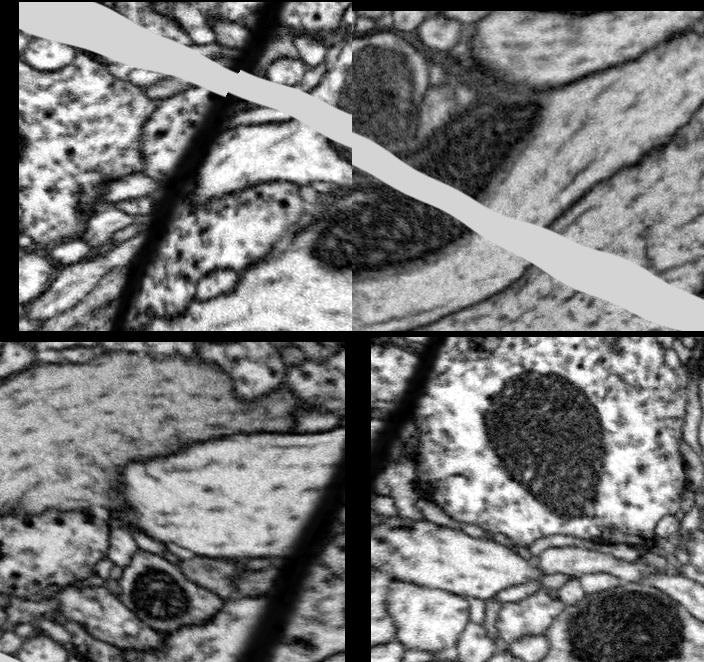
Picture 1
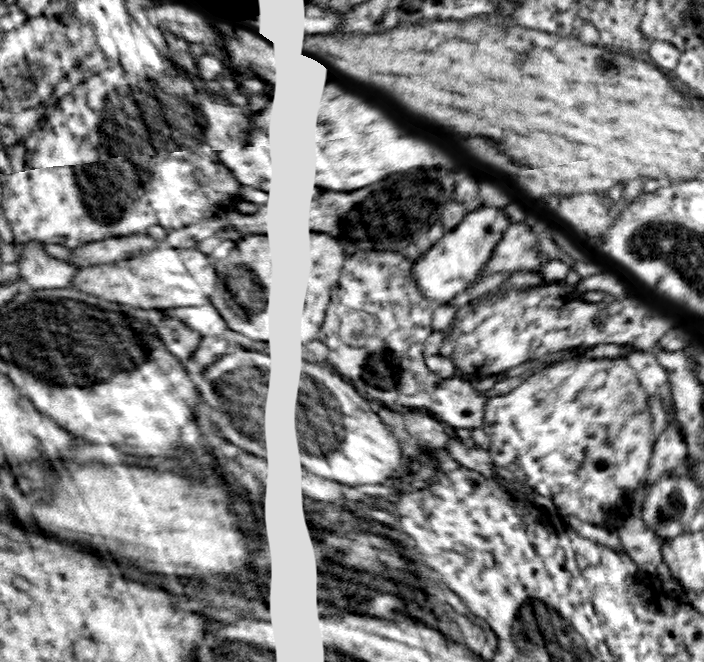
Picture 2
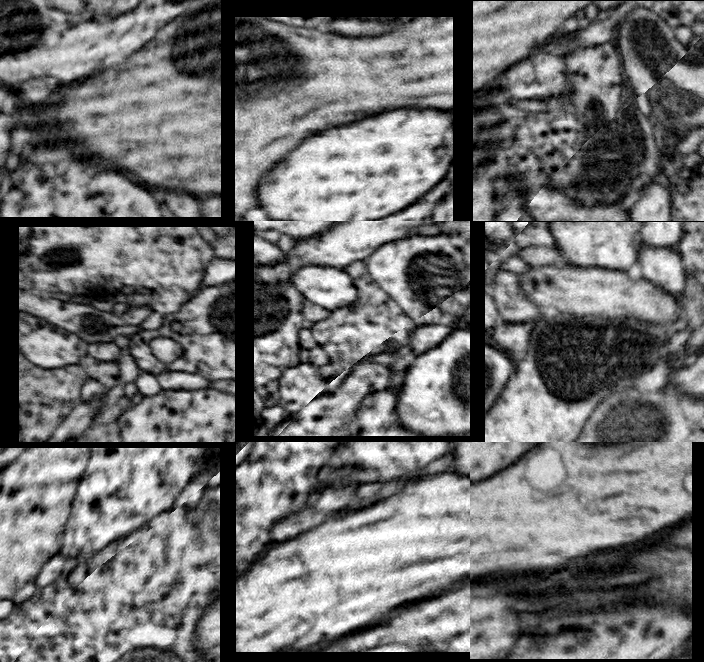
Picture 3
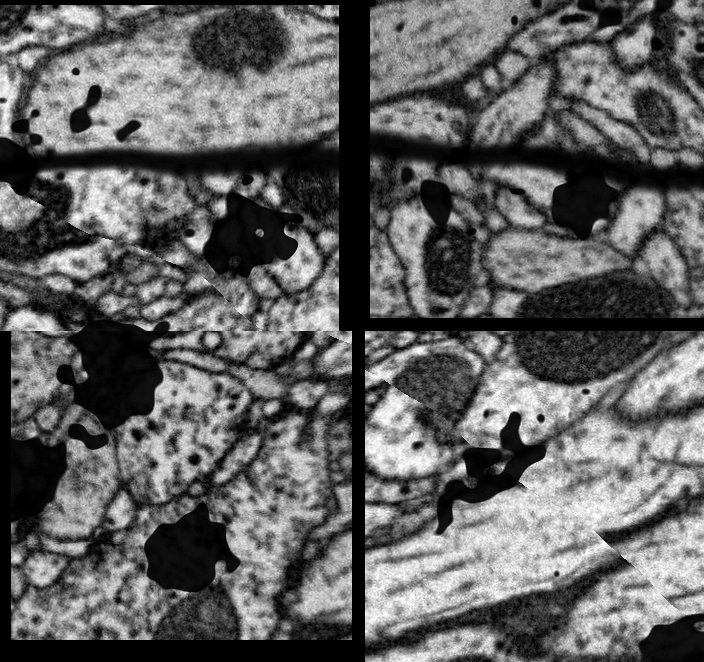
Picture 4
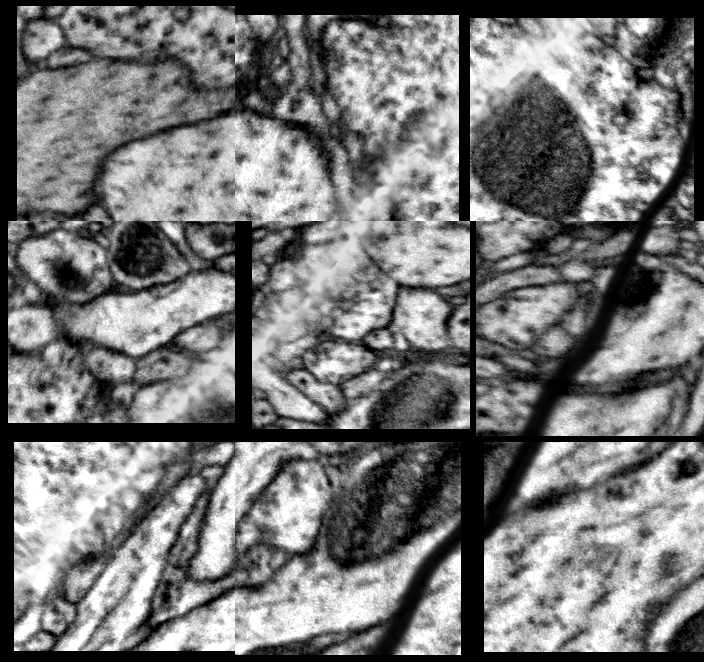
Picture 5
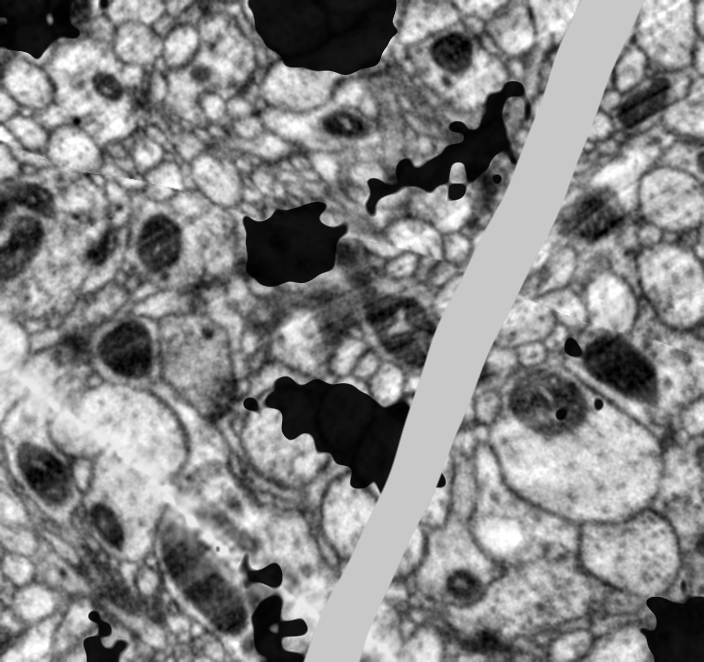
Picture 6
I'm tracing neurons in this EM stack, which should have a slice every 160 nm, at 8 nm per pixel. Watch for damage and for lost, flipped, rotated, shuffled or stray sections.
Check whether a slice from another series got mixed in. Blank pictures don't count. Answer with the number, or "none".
6

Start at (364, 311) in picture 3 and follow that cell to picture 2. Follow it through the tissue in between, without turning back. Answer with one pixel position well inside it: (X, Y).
(389, 368)

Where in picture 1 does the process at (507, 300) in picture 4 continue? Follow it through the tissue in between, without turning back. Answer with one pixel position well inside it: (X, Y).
(439, 32)

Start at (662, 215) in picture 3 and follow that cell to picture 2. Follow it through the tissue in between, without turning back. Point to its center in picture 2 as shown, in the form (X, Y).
(39, 270)

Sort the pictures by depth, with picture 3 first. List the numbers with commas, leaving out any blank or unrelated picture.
3, 4, 2, 1, 5

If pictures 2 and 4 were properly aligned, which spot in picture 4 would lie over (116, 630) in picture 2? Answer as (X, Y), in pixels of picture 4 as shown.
(571, 632)

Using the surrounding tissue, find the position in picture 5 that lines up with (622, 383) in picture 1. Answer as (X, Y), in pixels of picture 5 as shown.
(611, 106)

